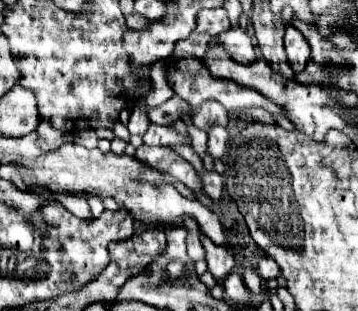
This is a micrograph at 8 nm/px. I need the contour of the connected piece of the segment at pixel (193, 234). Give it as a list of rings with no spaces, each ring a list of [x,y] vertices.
[[[184,218],[184,226],[186,226],[186,230],[188,230],[188,240],[186,240],[186,244],[188,244],[188,254],[190,254],[190,258],[192,258],[194,262],[198,262],[198,260],[204,258],[204,246],[202,246],[202,242],[200,242],[202,232],[200,232],[200,228],[196,226],[196,220],[194,220],[194,218]]]

